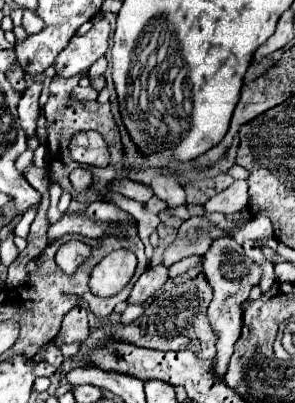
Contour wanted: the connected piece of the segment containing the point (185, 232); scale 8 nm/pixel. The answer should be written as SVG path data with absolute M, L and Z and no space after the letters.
M188 218L180 228L176 240L164 250L164 260L162 264L172 266L174 262L190 256L190 254L200 254L204 256L206 250L210 248L210 242L218 236L226 236L226 230L216 228L208 220L202 218Z

